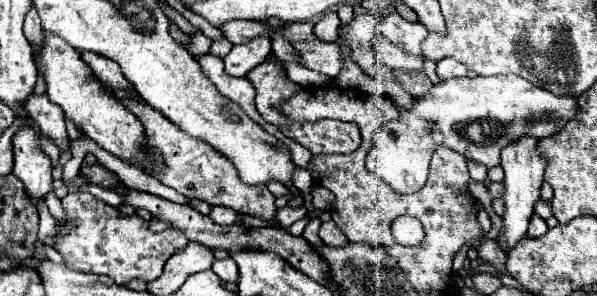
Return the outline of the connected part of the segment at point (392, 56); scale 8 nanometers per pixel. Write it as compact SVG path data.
M381 34L375 38L375 52L377 52L377 58L389 68L419 70L419 72L423 70L423 58L421 56L411 56L411 54L399 50L391 42L387 42L387 38L383 38Z

